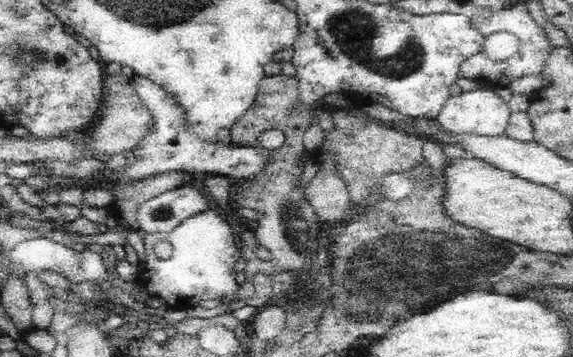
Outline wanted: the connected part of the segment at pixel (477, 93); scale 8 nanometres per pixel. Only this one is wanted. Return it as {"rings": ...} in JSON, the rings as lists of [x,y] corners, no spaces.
{"rings":[[[476,89],[449,96],[435,118],[446,130],[480,136],[502,135],[510,114],[507,104],[492,90]]]}

